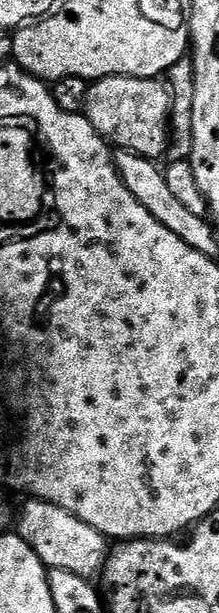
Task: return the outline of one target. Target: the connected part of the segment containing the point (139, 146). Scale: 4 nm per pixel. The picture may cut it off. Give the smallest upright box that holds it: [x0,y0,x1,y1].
[83,76,175,162]

